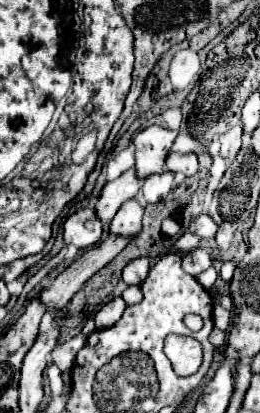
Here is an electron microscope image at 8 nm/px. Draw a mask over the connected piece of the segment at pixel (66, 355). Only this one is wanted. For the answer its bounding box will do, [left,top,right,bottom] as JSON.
[51,333,87,371]

